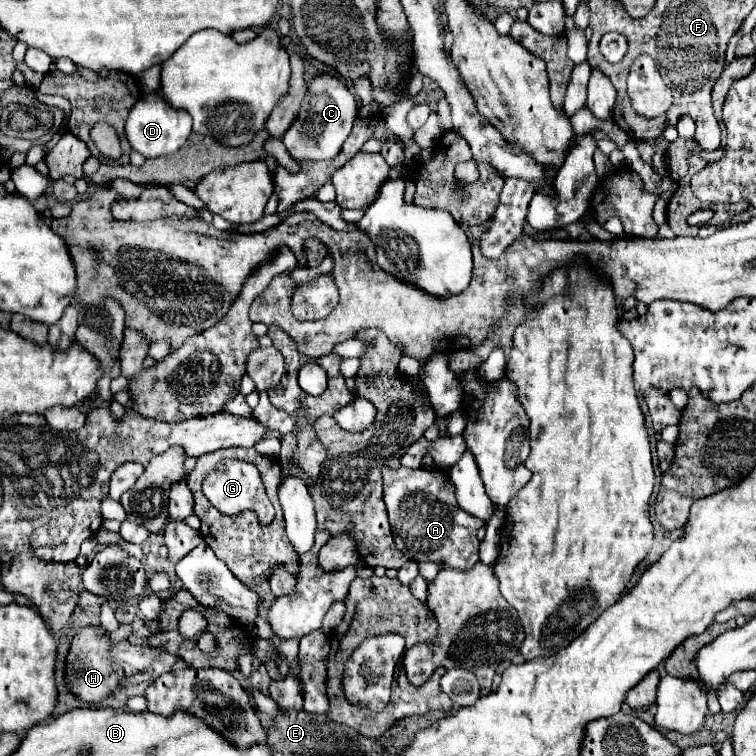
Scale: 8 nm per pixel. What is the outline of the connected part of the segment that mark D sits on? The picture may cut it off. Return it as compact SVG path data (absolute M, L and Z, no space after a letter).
M159 92L143 94L137 104L133 104L127 122L125 122L125 136L133 150L143 154L145 158L165 156L177 152L191 134L191 116L185 110L173 108Z

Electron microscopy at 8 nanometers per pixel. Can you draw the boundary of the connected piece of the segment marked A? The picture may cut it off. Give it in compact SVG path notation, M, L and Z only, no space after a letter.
M383 468L383 500L387 504L389 522L393 530L393 538L397 548L411 560L431 560L443 566L453 566L459 570L467 570L479 562L479 540L477 528L485 526L483 520L461 512L457 504L453 504L453 484L449 482L447 474L439 474L437 470L393 470Z

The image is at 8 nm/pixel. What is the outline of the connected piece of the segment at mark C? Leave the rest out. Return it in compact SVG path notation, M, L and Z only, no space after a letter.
M331 74L317 76L309 84L305 104L301 104L297 120L293 122L289 132L285 132L283 144L289 150L289 154L297 160L331 160L339 154L357 116L359 104L353 92L347 88L347 84L343 84L341 78Z

